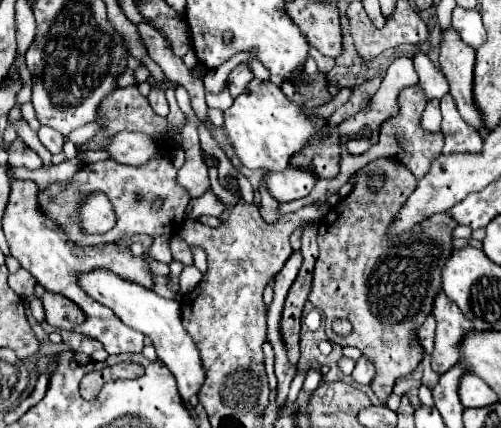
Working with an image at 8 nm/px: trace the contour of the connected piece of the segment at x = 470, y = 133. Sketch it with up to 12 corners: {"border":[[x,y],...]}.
{"border":[[442,97],[442,155],[480,152],[481,136]]}

